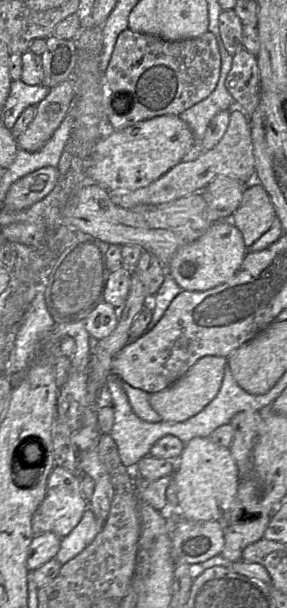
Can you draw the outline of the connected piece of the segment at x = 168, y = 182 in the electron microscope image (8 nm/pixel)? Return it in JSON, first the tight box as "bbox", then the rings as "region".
{"bbox":[111,106,256,209],"region":[[[235,106],[234,109],[230,111],[229,125],[226,132],[212,149],[205,150],[195,160],[178,163],[167,173],[146,187],[134,191],[114,191],[111,193],[111,199],[116,205],[125,209],[165,204],[194,193],[199,193],[214,178],[219,176],[235,178],[245,183],[246,187],[252,181],[256,180],[249,117],[238,106]]]}

